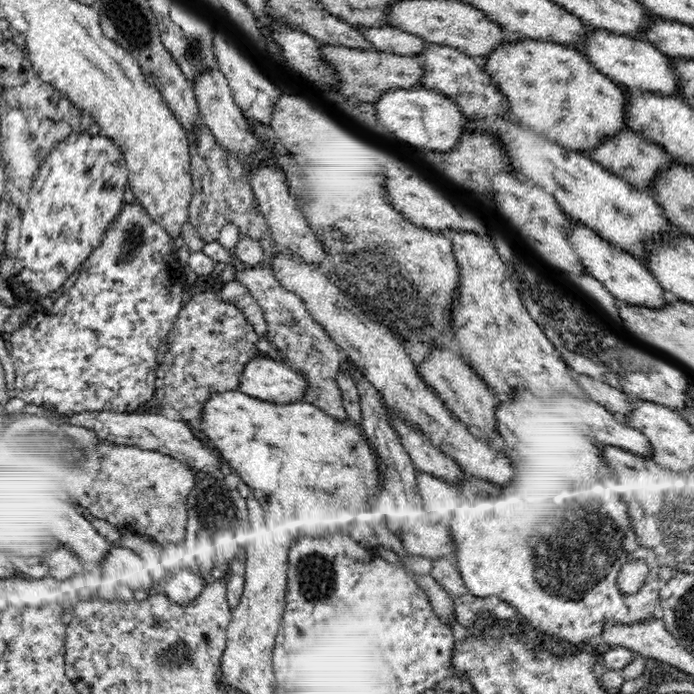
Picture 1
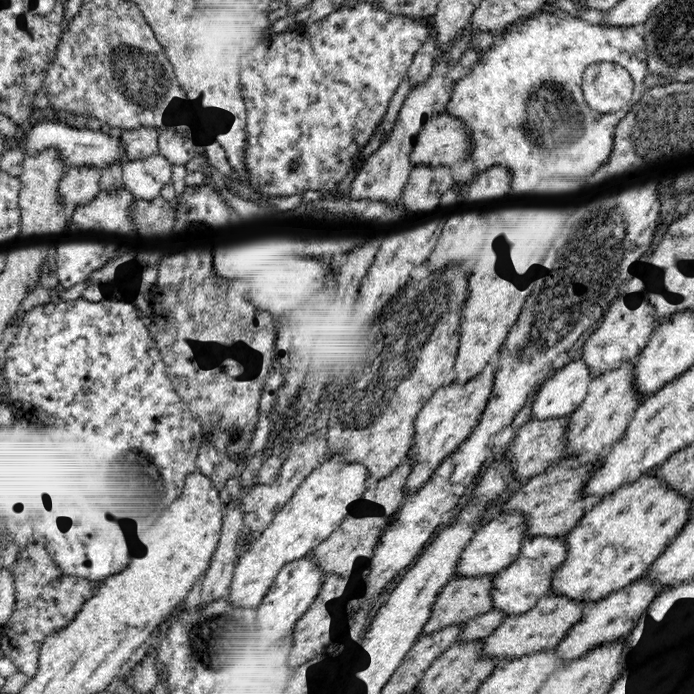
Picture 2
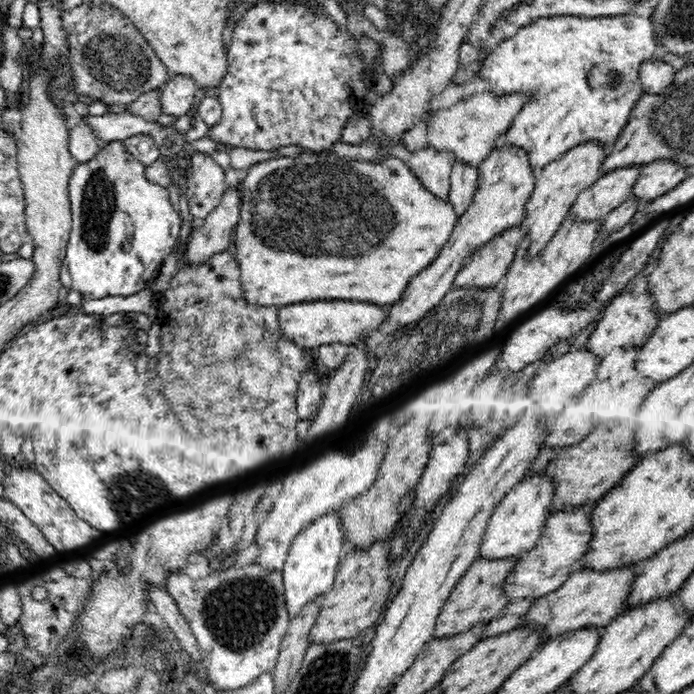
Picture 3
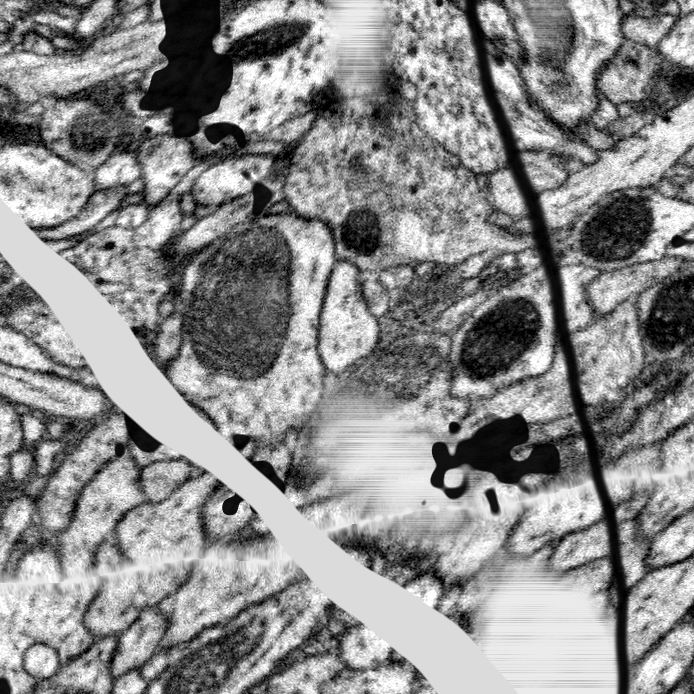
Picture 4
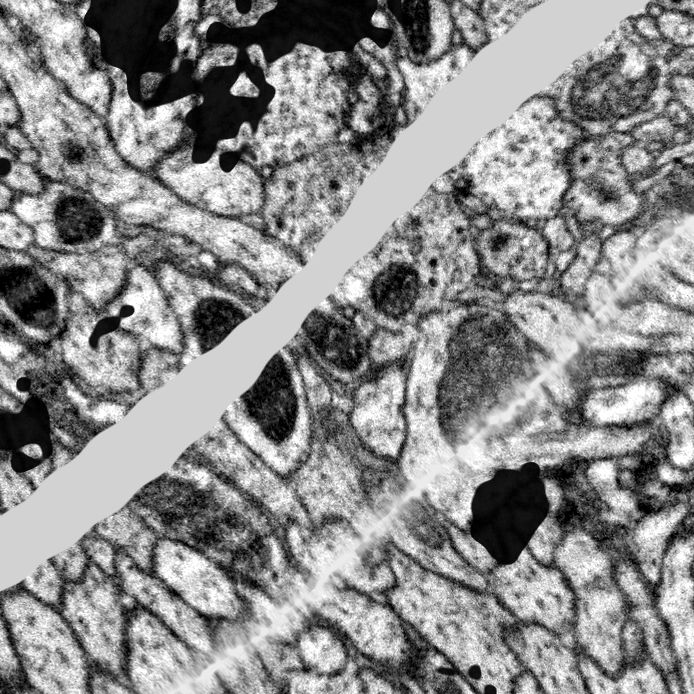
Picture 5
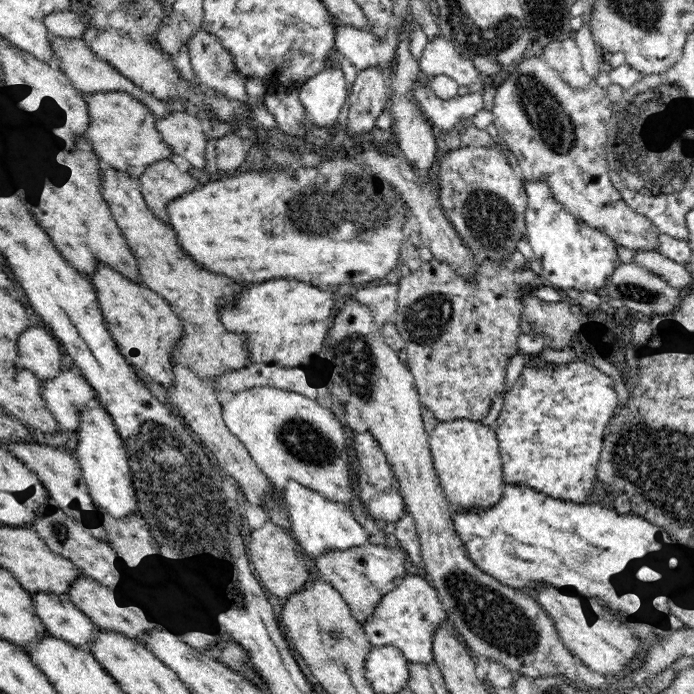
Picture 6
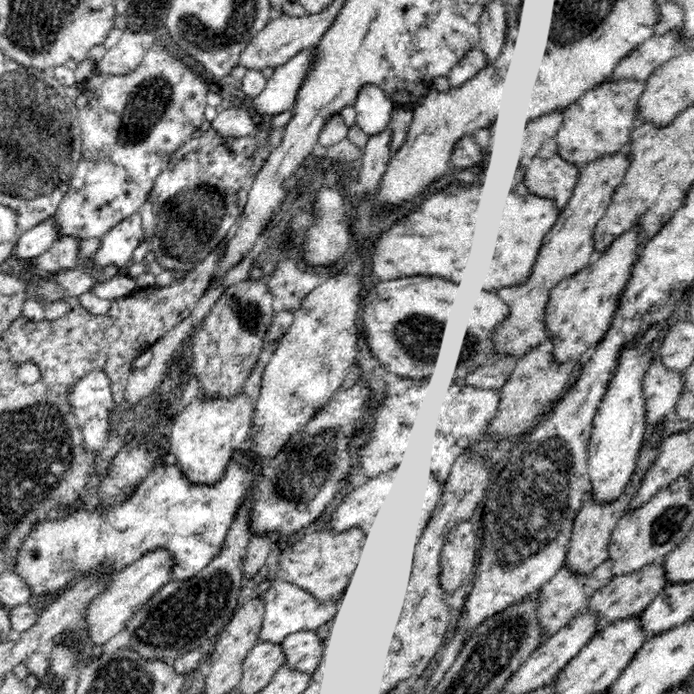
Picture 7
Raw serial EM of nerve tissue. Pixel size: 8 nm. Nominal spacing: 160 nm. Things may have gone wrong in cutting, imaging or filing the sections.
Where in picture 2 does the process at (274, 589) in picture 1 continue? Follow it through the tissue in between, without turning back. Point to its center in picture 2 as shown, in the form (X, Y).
(204, 49)

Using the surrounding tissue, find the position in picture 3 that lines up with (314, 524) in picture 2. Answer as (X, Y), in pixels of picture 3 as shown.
(318, 494)

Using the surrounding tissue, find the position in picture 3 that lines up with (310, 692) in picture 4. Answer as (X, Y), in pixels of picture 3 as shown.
(648, 310)

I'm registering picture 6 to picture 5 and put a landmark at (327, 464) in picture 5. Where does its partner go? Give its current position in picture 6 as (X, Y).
(258, 369)

